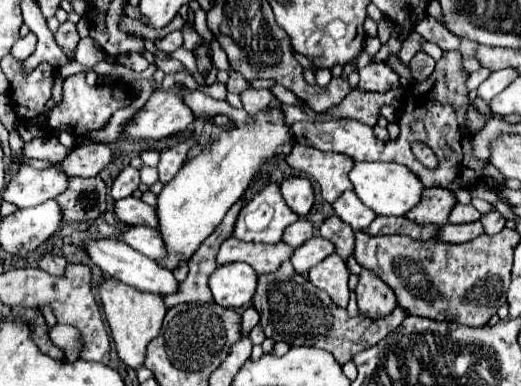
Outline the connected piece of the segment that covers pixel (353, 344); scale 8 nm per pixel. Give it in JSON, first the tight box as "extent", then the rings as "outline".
{"extent":[252,261,406,365],"outline":[[[286,261],[278,271],[270,275],[258,275],[258,287],[252,299],[256,311],[260,313],[260,325],[266,337],[274,341],[288,341],[294,347],[310,345],[324,351],[330,351],[340,365],[352,361],[358,351],[364,351],[376,343],[380,343],[388,333],[392,333],[404,319],[406,311],[396,307],[386,319],[368,319],[368,317],[348,317],[346,309],[340,309],[332,303],[332,299],[314,287],[306,277],[294,271],[292,263]]]}

